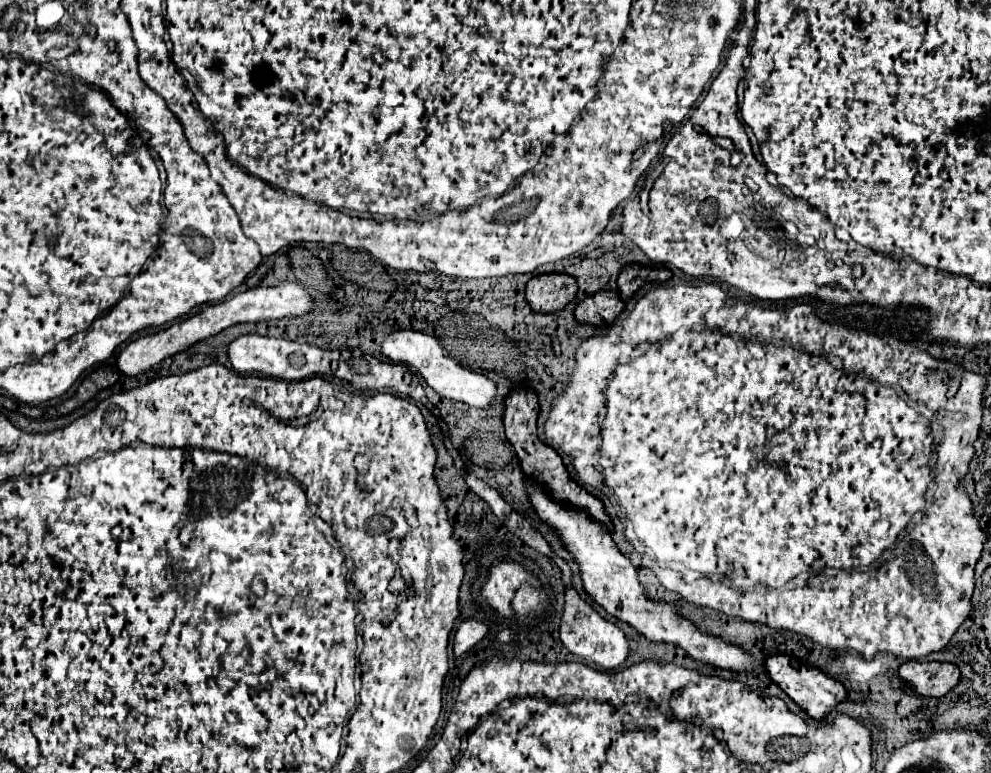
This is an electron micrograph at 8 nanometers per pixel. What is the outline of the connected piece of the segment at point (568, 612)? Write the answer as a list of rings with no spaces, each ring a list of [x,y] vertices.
[[[572,585],[566,587],[566,607],[564,607],[562,623],[560,623],[560,639],[570,653],[590,659],[592,663],[608,671],[622,667],[630,653],[626,633],[612,621],[604,619],[598,611],[594,611],[594,607],[588,601],[584,601]]]

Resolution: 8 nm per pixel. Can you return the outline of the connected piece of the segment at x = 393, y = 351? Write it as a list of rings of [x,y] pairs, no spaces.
[[[396,331],[382,343],[382,353],[394,363],[402,363],[402,365],[410,365],[410,367],[418,369],[420,375],[424,377],[426,385],[432,387],[440,397],[448,397],[448,399],[454,399],[454,401],[460,401],[460,403],[466,403],[466,405],[478,407],[478,409],[492,407],[498,397],[498,385],[492,379],[488,379],[484,373],[470,371],[470,369],[458,365],[458,361],[446,357],[442,353],[438,339],[430,337],[426,333]]]

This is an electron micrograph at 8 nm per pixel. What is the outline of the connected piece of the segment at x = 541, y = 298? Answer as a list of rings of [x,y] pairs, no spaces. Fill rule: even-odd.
[[[564,273],[538,275],[528,281],[526,299],[538,313],[554,313],[564,309],[578,293],[576,279]]]

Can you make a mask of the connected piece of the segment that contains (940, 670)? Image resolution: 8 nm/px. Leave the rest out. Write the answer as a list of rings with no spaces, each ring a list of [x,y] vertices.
[[[906,661],[898,673],[924,697],[942,697],[960,681],[956,665],[938,661]]]

